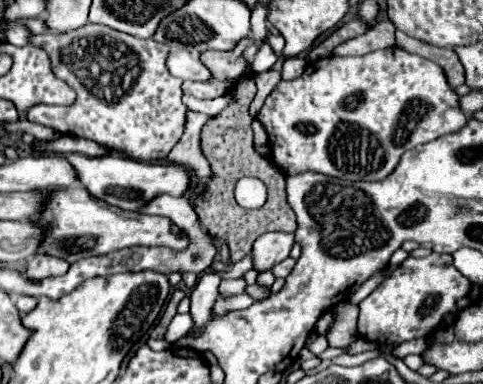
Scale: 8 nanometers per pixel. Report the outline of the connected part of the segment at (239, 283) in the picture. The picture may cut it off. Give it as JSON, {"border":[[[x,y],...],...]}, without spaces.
{"border":[[[234,279],[234,281],[222,281],[220,283],[220,293],[222,295],[236,295],[236,293],[242,293],[246,287],[244,279]]]}

